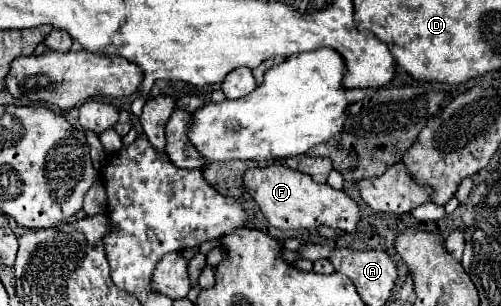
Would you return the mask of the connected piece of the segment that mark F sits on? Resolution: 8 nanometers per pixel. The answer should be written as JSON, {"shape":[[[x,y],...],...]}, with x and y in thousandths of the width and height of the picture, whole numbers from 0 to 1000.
{"shape":[[[571,539],[503,546],[487,565],[487,618],[507,644],[523,703],[555,748],[631,748],[635,735],[655,735],[683,755],[707,755],[719,716],[715,670],[687,631],[655,598],[631,598],[599,559],[583,559]]]}

